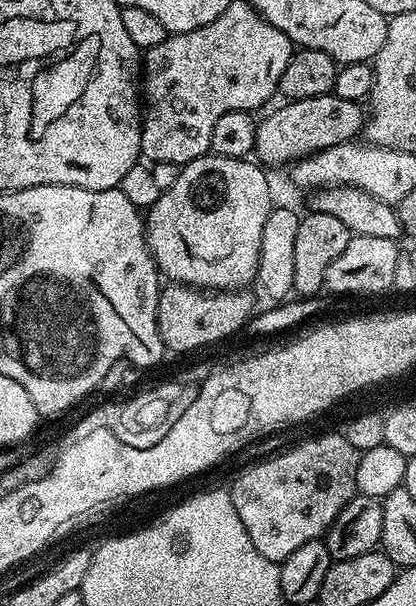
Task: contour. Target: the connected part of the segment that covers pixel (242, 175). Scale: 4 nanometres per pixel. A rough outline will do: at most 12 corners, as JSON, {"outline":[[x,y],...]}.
{"outline":[[255,160],[181,168],[146,213],[169,282],[255,282],[274,208]]}

